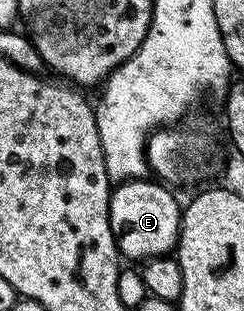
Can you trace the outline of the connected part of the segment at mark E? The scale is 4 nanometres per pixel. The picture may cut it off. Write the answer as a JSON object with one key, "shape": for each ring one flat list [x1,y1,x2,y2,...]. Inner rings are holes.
{"shape":[[156,179,122,181,113,188,110,199,110,231,114,235,121,258,128,260,129,257,130,260,136,261,132,263,143,263,149,257,162,257,175,250,176,242,180,239,182,205,181,202,176,202,175,195,167,188,171,189]]}

